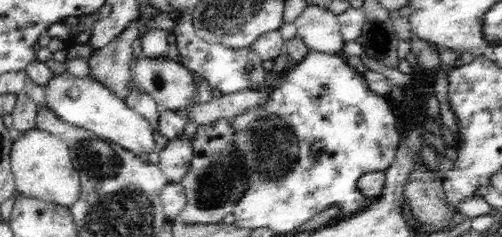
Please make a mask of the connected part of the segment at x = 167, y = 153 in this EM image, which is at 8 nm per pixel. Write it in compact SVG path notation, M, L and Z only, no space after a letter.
M183 133L160 152L158 167L169 183L179 183L189 172L193 156L193 140Z

